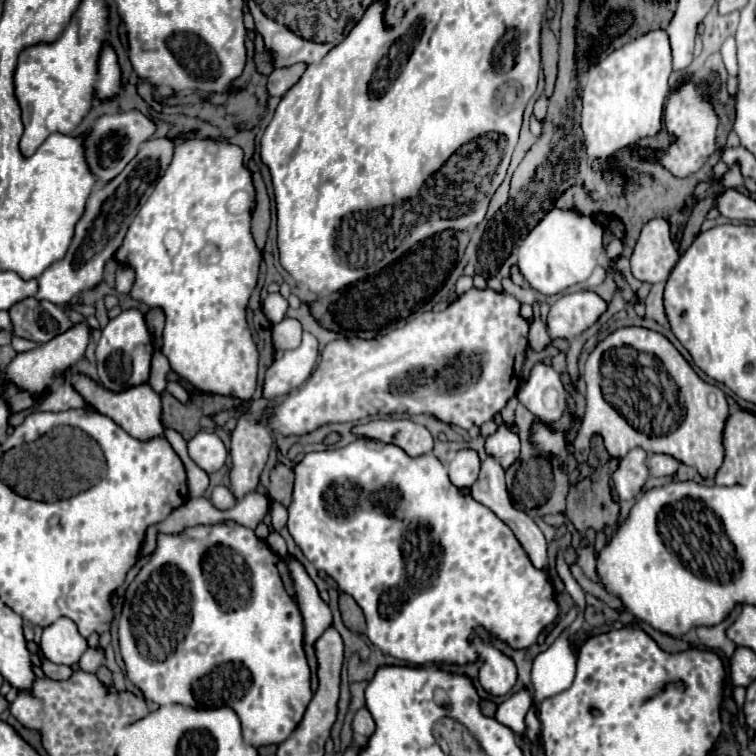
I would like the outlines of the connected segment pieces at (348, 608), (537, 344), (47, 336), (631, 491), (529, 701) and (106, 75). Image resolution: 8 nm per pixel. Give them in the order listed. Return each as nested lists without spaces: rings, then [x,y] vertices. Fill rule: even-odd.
[[[340,592],[340,612],[342,612],[342,620],[346,624],[348,630],[364,634],[366,632],[366,620],[364,620],[364,612],[362,608],[356,604],[356,600],[344,592]]]
[[[534,302],[532,308],[534,308],[534,322],[530,326],[530,338],[528,340],[530,340],[530,348],[534,352],[540,352],[540,350],[548,348],[552,344],[552,340],[550,340],[550,336],[546,332],[546,324],[544,324],[542,314],[540,314],[540,304]]]
[[[24,298],[16,302],[10,308],[10,318],[16,336],[34,340],[38,344],[52,340],[72,326],[60,306],[38,298]]]
[[[634,448],[624,458],[620,458],[620,464],[614,470],[612,480],[614,480],[616,492],[622,500],[634,498],[640,492],[640,488],[644,486],[644,482],[648,478],[646,456],[648,454],[642,452],[642,448]]]
[[[526,686],[520,692],[512,694],[508,700],[504,700],[498,706],[496,712],[496,720],[504,726],[508,726],[518,738],[526,738],[526,724],[524,724],[524,716],[526,712],[532,708],[534,704],[534,688]]]
[[[106,44],[102,48],[100,54],[100,62],[98,62],[98,84],[96,84],[96,94],[98,98],[110,98],[118,92],[120,88],[120,66],[118,66],[118,58],[116,52],[110,44]]]

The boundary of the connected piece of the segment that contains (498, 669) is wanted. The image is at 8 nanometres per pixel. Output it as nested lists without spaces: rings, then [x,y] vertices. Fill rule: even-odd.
[[[480,636],[474,638],[474,646],[478,652],[478,680],[482,682],[482,688],[492,696],[504,696],[510,692],[510,688],[516,682],[516,664],[510,656],[500,652],[498,648],[492,648],[488,642],[484,642]]]

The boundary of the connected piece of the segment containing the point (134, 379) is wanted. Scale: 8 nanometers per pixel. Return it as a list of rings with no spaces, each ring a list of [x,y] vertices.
[[[138,308],[122,310],[102,330],[102,338],[96,346],[96,366],[98,366],[100,382],[114,392],[126,390],[136,384],[144,384],[150,374],[152,352],[154,352],[154,346],[152,346],[152,338],[150,338],[144,314]]]

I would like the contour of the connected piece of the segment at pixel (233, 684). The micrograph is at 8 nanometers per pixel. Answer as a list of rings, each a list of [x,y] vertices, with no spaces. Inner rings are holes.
[[[196,526],[188,528],[182,534],[170,536],[170,534],[158,534],[158,546],[150,558],[150,562],[138,572],[138,576],[132,580],[132,584],[126,590],[124,596],[124,608],[120,614],[118,624],[118,638],[120,638],[120,654],[126,664],[126,676],[134,686],[138,686],[144,694],[144,698],[154,700],[156,704],[186,704],[192,708],[218,708],[228,706],[232,708],[240,722],[242,722],[242,734],[244,740],[252,746],[268,746],[268,744],[280,744],[286,740],[298,722],[304,716],[304,710],[312,698],[310,690],[310,668],[302,650],[302,616],[300,608],[296,604],[296,590],[290,578],[290,570],[286,562],[274,554],[268,544],[260,538],[256,538],[254,530],[244,526]]]

